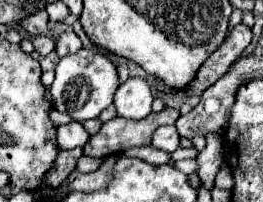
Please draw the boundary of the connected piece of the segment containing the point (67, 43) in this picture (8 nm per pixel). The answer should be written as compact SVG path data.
M65 31L57 37L57 45L55 45L55 53L59 57L65 57L69 53L77 53L81 49L81 39L73 33L73 31Z

